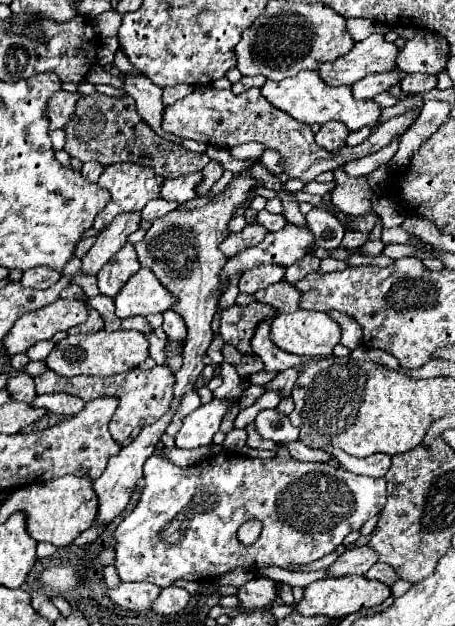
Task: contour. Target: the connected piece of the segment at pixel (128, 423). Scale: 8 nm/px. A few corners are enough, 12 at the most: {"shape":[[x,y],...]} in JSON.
{"shape":[[169,367],[113,377],[35,377],[37,393],[65,391],[91,401],[121,399],[111,433],[135,427],[163,417],[173,397]]}

